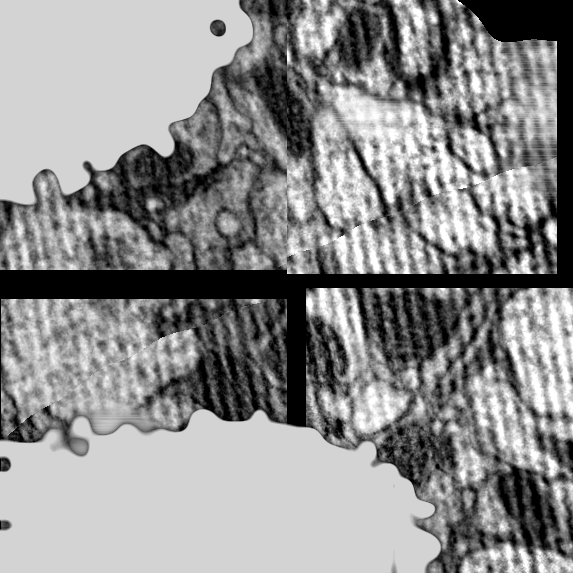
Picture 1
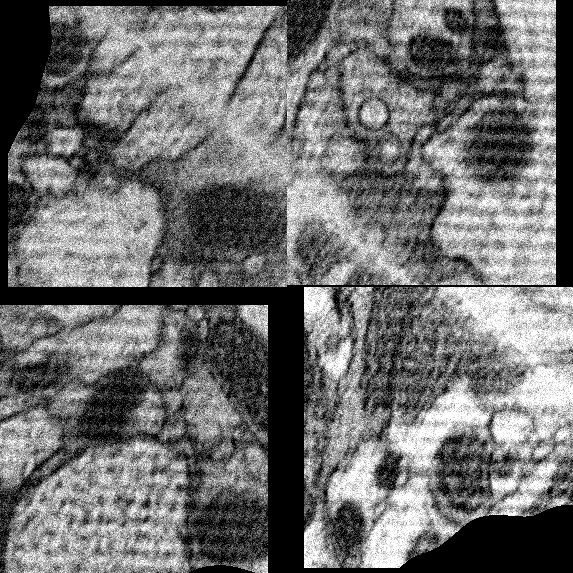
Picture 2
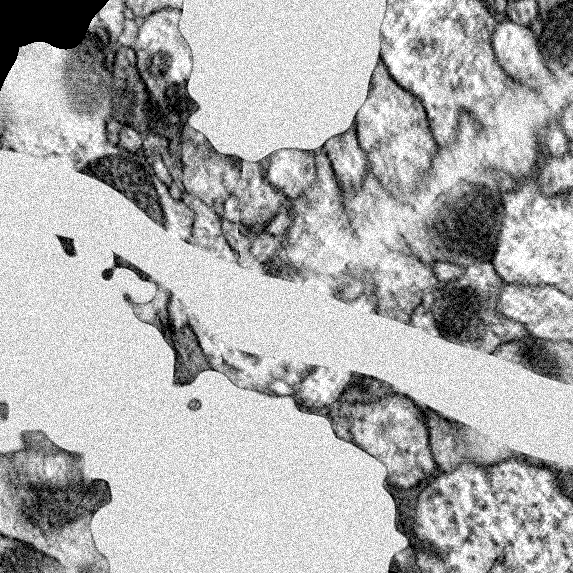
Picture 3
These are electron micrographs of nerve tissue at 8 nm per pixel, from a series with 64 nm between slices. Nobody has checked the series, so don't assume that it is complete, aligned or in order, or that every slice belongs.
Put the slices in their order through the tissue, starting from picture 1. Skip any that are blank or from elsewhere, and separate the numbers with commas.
1, 2, 3

